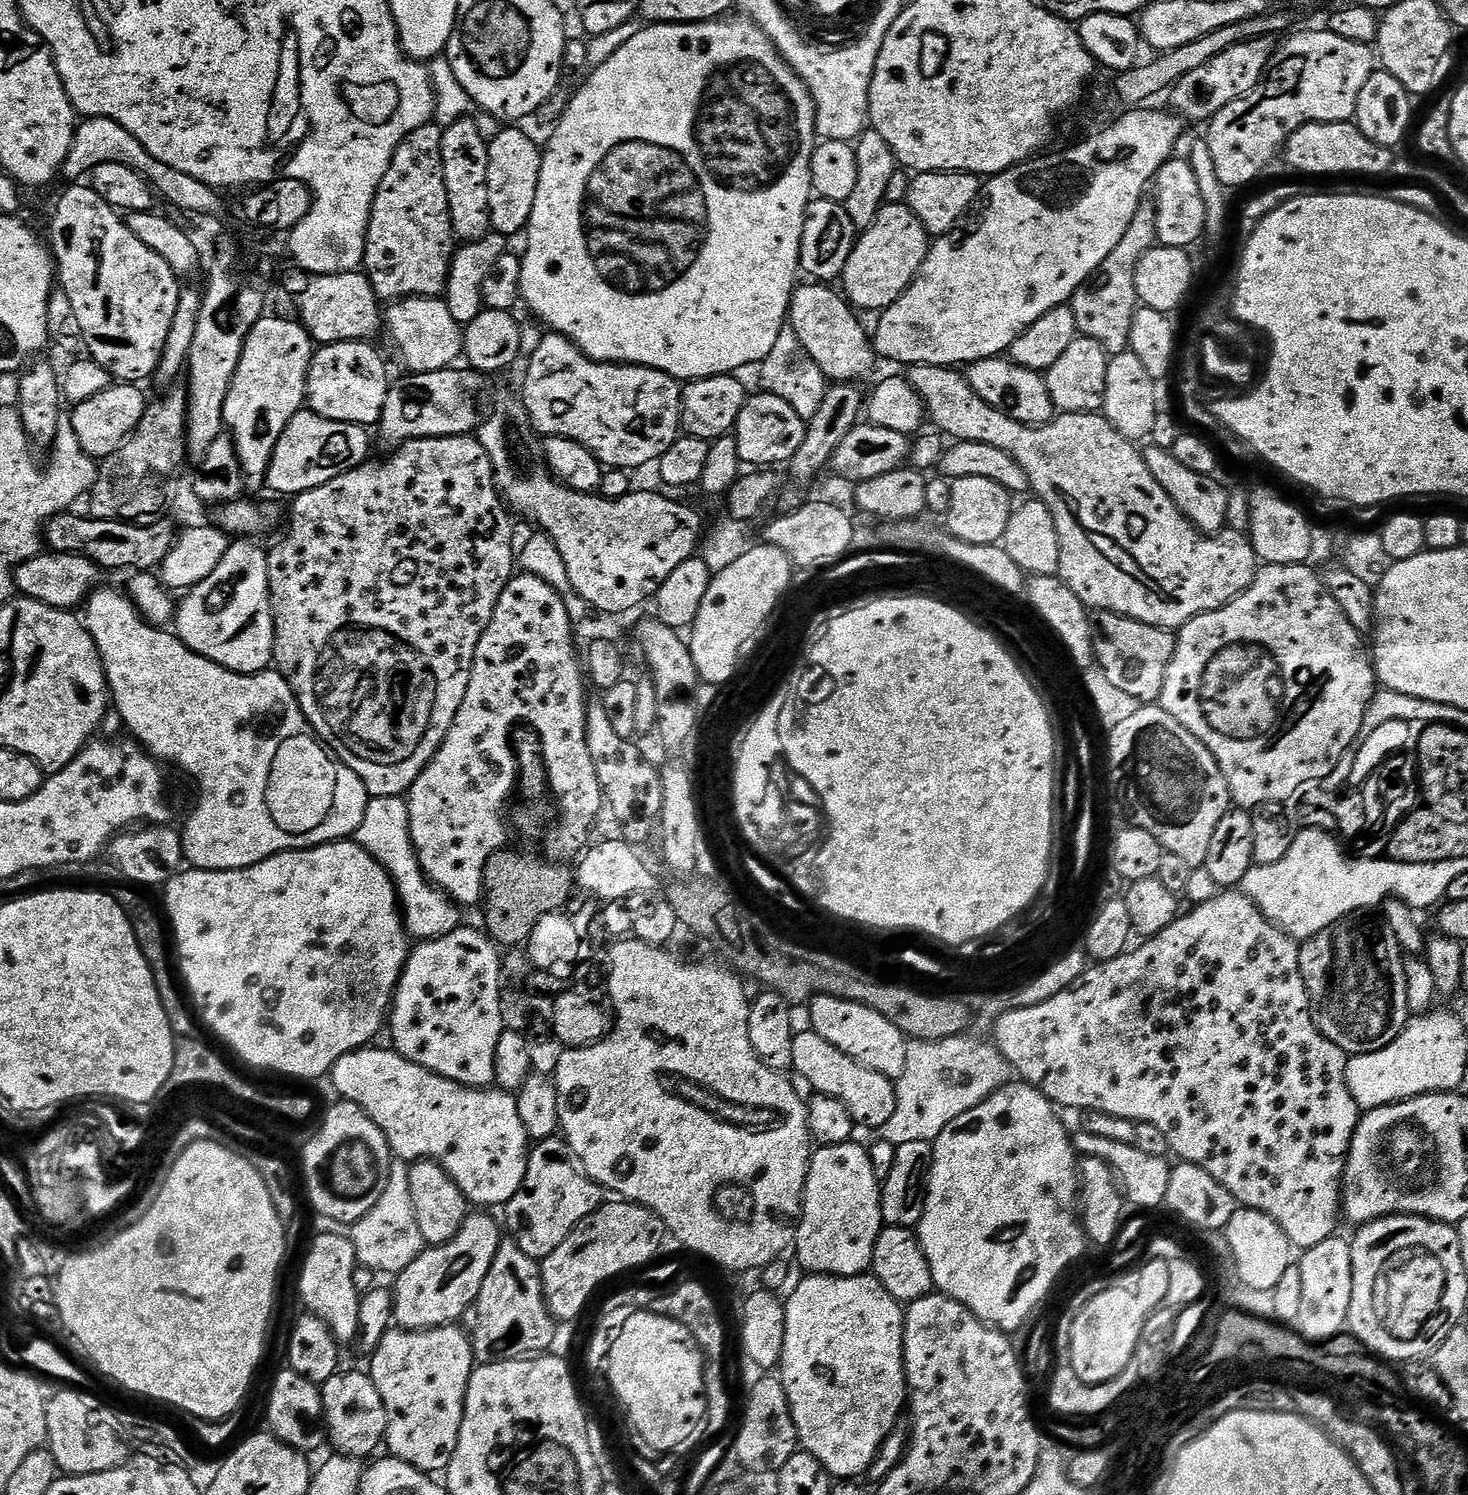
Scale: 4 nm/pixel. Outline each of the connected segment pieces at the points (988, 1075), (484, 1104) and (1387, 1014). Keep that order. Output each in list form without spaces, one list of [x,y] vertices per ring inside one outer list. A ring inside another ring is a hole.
[[[961,1034],[945,1040],[913,1040],[909,1039],[906,1050],[906,1070],[902,1070],[896,1085],[896,1106],[894,1114],[878,1129],[879,1139],[891,1144],[902,1142],[935,1141],[954,1118],[962,1118],[966,1110],[974,1110],[986,1098],[990,1098],[998,1089],[1009,1083],[1010,1069],[1008,1059],[996,1049],[995,1043],[975,1040],[972,1034]]]
[[[365,1046],[338,1058],[330,1073],[337,1097],[360,1107],[374,1122],[374,1126],[386,1134],[393,1157],[405,1162],[432,1160],[435,1164],[441,1164],[473,1205],[507,1205],[508,1200],[518,1194],[526,1178],[530,1151],[530,1141],[522,1126],[522,1118],[518,1118],[515,1095],[499,1090],[468,1088],[465,1084],[442,1078],[429,1068],[404,1059],[391,1047],[376,1047]]]
[[[1364,918],[1339,920],[1300,944],[1300,969],[1312,1003],[1314,1022],[1320,1033],[1348,1056],[1370,1054],[1390,1046],[1410,1019],[1406,1002],[1406,956],[1398,946],[1398,938],[1394,938],[1394,930],[1380,918],[1360,919]]]

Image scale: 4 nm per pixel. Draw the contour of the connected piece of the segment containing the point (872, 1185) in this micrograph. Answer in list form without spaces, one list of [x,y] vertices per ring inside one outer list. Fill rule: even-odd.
[[[849,1142],[817,1147],[804,1187],[804,1211],[796,1228],[794,1253],[812,1274],[858,1276],[872,1266],[874,1242],[884,1224],[880,1209],[882,1181],[874,1174],[867,1147]]]

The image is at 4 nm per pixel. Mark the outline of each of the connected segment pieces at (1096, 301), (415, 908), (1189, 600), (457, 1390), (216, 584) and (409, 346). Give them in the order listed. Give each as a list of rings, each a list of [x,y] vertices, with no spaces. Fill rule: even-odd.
[[[1141,203],[1140,208],[1134,214],[1134,222],[1130,222],[1130,230],[1122,234],[1122,242],[1110,250],[1110,255],[1102,266],[1090,277],[1081,288],[1075,292],[1071,298],[1071,306],[1074,310],[1074,318],[1078,322],[1078,333],[1086,338],[1094,338],[1108,352],[1109,357],[1117,356],[1123,352],[1129,351],[1128,343],[1130,342],[1130,330],[1134,326],[1134,314],[1140,304],[1138,290],[1136,289],[1136,275],[1138,274],[1138,262],[1157,243],[1156,231],[1158,230],[1158,214],[1156,213],[1155,203]]]
[[[404,796],[371,797],[366,806],[366,814],[362,814],[362,822],[354,833],[354,839],[358,846],[366,849],[392,875],[402,901],[409,937],[420,942],[437,940],[461,927],[461,909],[456,901],[428,879],[418,862],[416,847],[410,834],[410,810]]]
[[[913,364],[907,369],[906,378],[920,395],[920,401],[924,404],[927,419],[931,423],[933,420],[937,424],[933,425],[945,437],[951,438],[953,436],[951,439],[956,442],[965,440],[966,442],[986,442],[986,446],[998,446],[998,450],[1006,450],[1006,454],[1010,454],[1010,458],[1014,458],[1014,462],[1018,462],[1018,466],[1022,466],[1022,470],[1026,470],[1031,495],[1035,499],[1041,500],[1050,510],[1050,514],[1054,514],[1054,526],[1058,526],[1058,562],[1060,563],[1058,576],[1081,599],[1087,609],[1110,610],[1116,612],[1119,616],[1134,618],[1138,622],[1146,622],[1150,626],[1179,630],[1193,620],[1195,616],[1201,616],[1204,612],[1213,612],[1223,604],[1230,603],[1235,596],[1241,596],[1252,585],[1252,579],[1256,577],[1258,571],[1258,561],[1256,551],[1252,548],[1251,539],[1245,533],[1231,530],[1215,534],[1199,532],[1180,513],[1178,506],[1174,506],[1174,502],[1170,502],[1170,494],[1166,494],[1166,490],[1162,490],[1162,486],[1158,486],[1158,482],[1154,482],[1154,474],[1150,474],[1150,470],[1146,470],[1146,462],[1141,449],[1133,441],[1126,439],[1118,430],[1114,430],[1112,423],[1102,414],[1095,412],[1066,412],[1057,415],[1049,424],[1033,426],[1018,422],[1014,418],[1002,414],[1002,410],[982,402],[982,398],[978,398],[978,394],[974,394],[974,390],[968,385],[967,375],[955,367],[943,368],[942,366],[930,366],[929,364]]]
[[[445,1324],[443,1328],[424,1328],[421,1332],[409,1332],[407,1328],[393,1326],[382,1338],[382,1342],[371,1353],[370,1375],[382,1402],[388,1411],[388,1434],[386,1448],[402,1462],[410,1462],[418,1470],[429,1474],[440,1474],[447,1469],[450,1458],[458,1446],[458,1430],[462,1430],[466,1390],[470,1374],[477,1363],[472,1351],[472,1340],[456,1324]]]
[[[236,538],[229,543],[226,554],[214,574],[202,582],[187,589],[188,597],[179,601],[174,612],[174,632],[191,652],[197,652],[202,658],[214,662],[231,672],[240,672],[252,676],[265,671],[273,663],[274,618],[272,617],[272,599],[268,593],[268,552],[260,549],[259,543],[248,538]]]
[[[409,296],[406,300],[395,301],[389,308],[392,309],[386,312],[386,332],[392,335],[396,352],[409,373],[440,372],[461,359],[464,333],[461,324],[454,322],[447,299]]]

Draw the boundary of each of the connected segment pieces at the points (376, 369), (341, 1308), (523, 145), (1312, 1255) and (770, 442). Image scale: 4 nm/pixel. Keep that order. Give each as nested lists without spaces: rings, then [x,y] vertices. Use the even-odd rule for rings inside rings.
[[[351,340],[317,347],[312,353],[312,365],[308,371],[307,407],[334,422],[379,425],[390,379],[383,358],[372,346],[363,340]]]
[[[328,1232],[312,1244],[304,1269],[300,1272],[300,1296],[311,1315],[330,1326],[334,1338],[342,1346],[355,1341],[360,1335],[358,1306],[362,1293],[354,1286],[354,1270],[357,1268],[356,1251],[347,1235],[335,1236]]]
[[[504,126],[488,140],[488,169],[486,170],[486,186],[490,190],[490,222],[492,232],[515,238],[523,233],[530,222],[530,214],[534,210],[534,198],[538,194],[538,174],[542,170],[542,148],[536,145],[520,126]]]
[[[1340,1234],[1318,1242],[1318,1246],[1307,1249],[1299,1257],[1298,1267],[1302,1274],[1302,1310],[1298,1314],[1295,1327],[1308,1342],[1328,1340],[1345,1331],[1350,1314],[1350,1294],[1354,1290],[1352,1273],[1352,1246]]]
[[[761,390],[756,394],[757,396],[749,395],[745,399],[734,429],[740,459],[745,465],[752,464],[748,466],[787,465],[798,446],[802,446],[806,421],[782,398]]]

